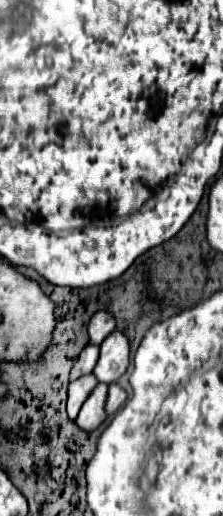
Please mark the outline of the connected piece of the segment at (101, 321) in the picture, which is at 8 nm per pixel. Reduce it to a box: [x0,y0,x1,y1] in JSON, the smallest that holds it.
[88,312,116,346]

